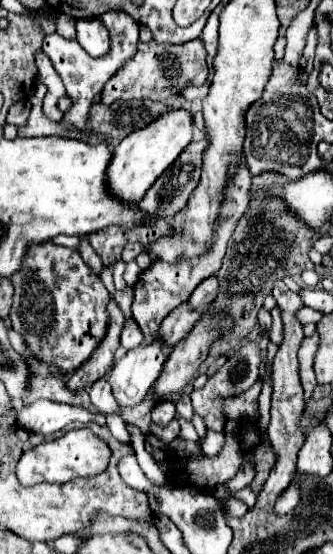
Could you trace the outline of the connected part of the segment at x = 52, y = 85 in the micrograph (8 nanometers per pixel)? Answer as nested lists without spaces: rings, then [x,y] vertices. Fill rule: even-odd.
[[[40,52],[40,56],[36,56],[36,68],[38,68],[38,80],[48,88],[48,92],[46,92],[46,96],[44,96],[42,110],[44,110],[46,118],[58,122],[58,120],[64,116],[64,114],[56,108],[58,98],[64,94],[62,80],[60,80],[60,76],[58,76],[56,70],[54,70],[52,60],[50,60],[44,52]]]

